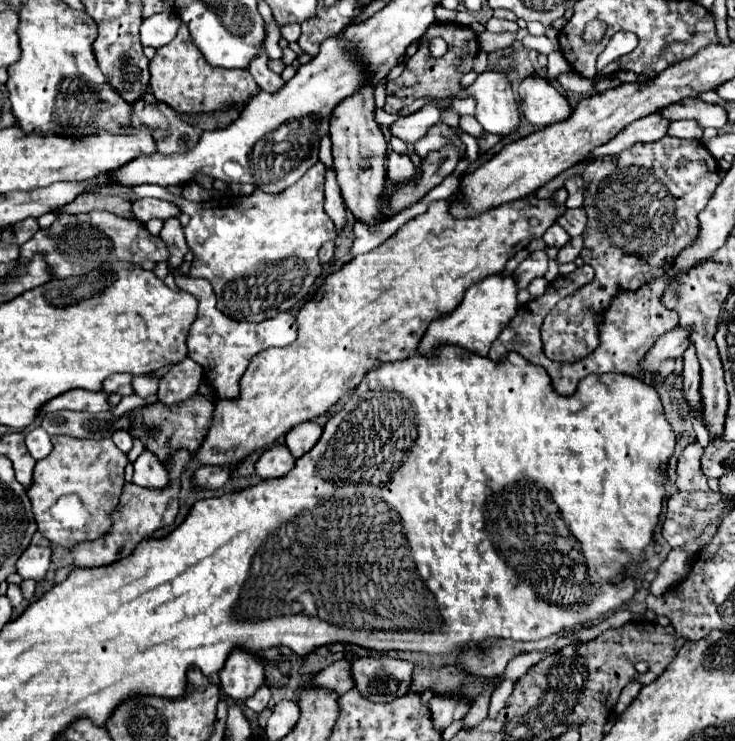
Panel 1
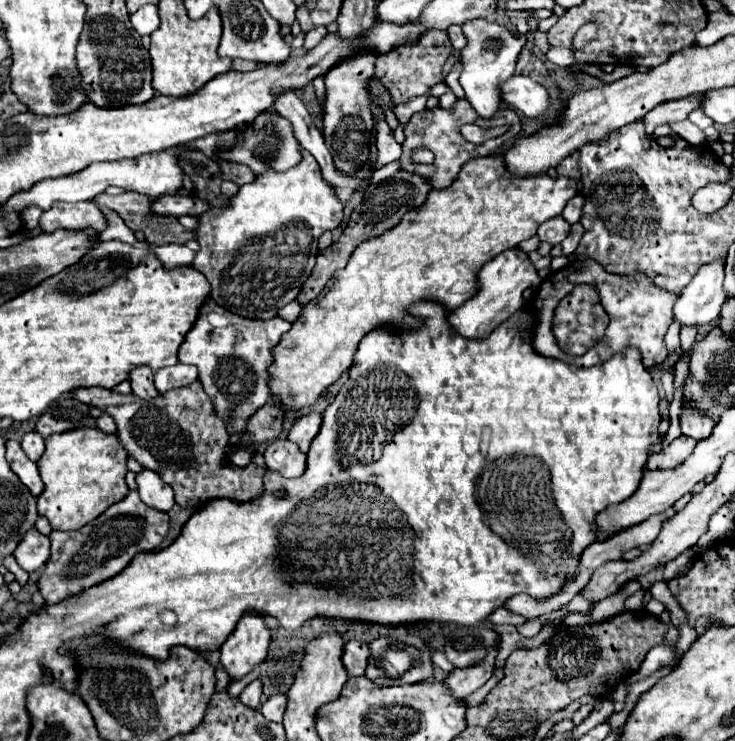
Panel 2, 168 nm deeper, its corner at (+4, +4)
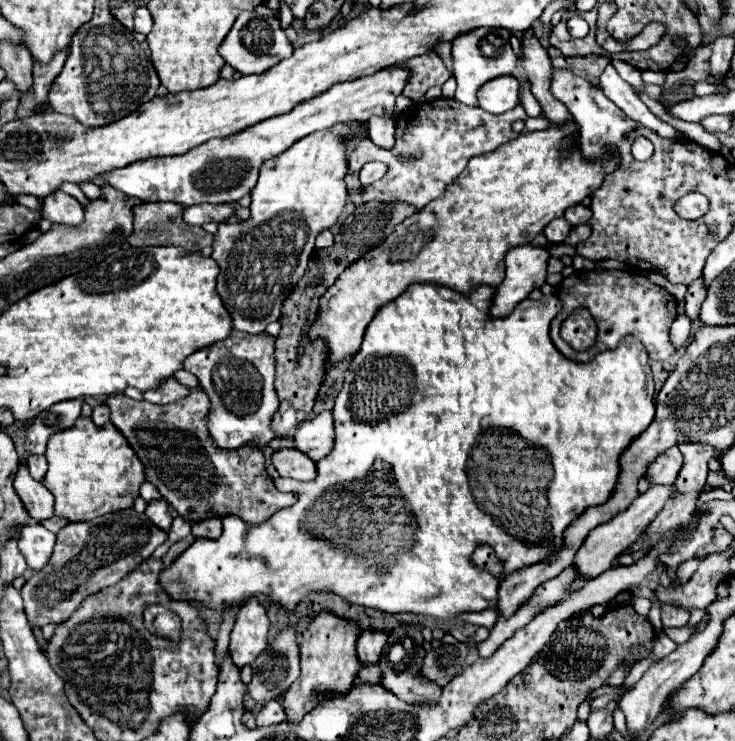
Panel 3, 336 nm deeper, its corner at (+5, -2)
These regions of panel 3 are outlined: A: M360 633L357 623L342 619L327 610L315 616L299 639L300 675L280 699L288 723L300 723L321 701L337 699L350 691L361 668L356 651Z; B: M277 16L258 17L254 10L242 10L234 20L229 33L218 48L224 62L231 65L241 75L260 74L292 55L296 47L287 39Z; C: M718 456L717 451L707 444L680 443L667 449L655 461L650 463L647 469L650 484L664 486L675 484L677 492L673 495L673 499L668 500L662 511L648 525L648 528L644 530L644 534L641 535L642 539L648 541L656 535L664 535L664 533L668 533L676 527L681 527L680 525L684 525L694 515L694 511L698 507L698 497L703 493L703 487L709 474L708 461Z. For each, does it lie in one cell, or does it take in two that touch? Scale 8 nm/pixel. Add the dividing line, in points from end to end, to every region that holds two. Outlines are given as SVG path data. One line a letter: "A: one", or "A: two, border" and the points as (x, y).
A: one
B: one
C: two, border (677, 445), (683, 461), (676, 475), (675, 483)

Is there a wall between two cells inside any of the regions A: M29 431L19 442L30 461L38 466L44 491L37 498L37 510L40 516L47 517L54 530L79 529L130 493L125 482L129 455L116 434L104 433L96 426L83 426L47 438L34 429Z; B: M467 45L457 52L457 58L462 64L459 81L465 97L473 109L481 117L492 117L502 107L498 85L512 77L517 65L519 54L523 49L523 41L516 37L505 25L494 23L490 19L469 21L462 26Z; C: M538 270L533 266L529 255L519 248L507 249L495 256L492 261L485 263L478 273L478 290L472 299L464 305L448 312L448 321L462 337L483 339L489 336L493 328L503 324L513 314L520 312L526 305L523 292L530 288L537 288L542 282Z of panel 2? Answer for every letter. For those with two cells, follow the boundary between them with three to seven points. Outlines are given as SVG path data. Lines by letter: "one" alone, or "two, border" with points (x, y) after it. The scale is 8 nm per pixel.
A: two, border (44, 438), (44, 450), (36, 463)
B: one
C: one

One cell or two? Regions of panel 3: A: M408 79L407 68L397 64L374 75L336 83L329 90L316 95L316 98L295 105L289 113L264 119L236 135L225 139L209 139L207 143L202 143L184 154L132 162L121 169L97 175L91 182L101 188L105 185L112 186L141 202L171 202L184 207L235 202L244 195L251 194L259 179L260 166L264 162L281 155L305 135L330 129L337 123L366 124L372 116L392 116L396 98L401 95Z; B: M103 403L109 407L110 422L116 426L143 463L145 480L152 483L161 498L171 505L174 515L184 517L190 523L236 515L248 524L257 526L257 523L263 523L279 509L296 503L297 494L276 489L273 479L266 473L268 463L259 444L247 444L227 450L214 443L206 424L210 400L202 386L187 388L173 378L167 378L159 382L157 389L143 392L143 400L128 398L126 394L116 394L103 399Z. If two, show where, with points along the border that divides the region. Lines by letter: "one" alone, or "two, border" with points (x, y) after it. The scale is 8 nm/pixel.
A: one
B: two, border (189, 388), (182, 397), (166, 404), (157, 404), (143, 400)

